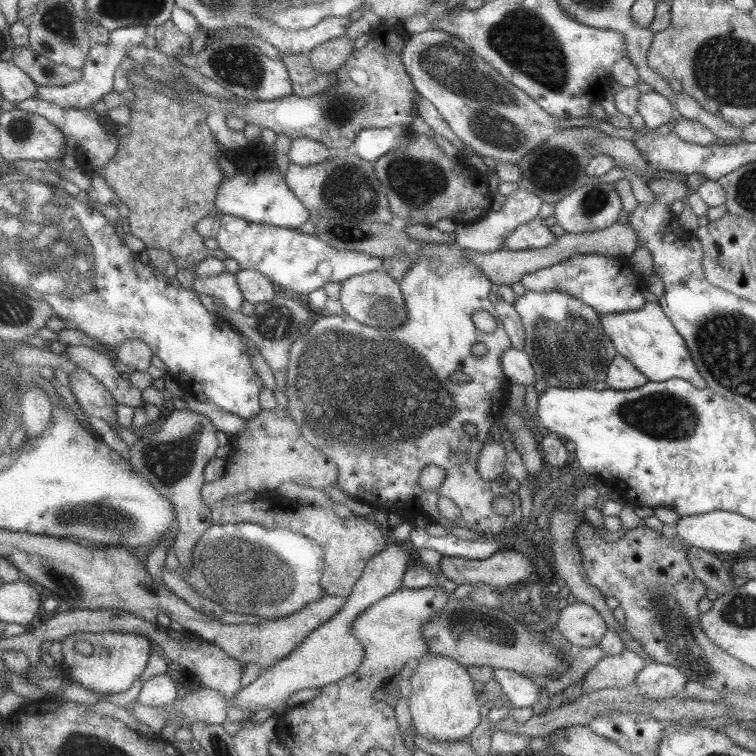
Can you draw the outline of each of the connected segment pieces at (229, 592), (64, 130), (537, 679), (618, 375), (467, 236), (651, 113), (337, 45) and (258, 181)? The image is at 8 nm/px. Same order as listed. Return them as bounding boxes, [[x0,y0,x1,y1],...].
[[182,522,324,619],[15,97,122,209],[519,646,605,697],[604,353,648,390],[454,190,542,253],[635,90,677,129],[307,35,353,74],[215,164,311,231]]

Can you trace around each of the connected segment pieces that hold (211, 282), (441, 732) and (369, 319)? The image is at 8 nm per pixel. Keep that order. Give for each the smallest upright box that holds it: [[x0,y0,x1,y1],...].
[[192,270,244,311],[408,656,484,741],[339,270,405,328]]

